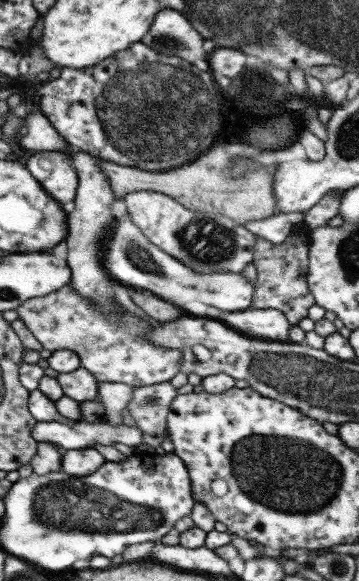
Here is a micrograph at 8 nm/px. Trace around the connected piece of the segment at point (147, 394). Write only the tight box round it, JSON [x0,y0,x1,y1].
[125,382,177,448]

